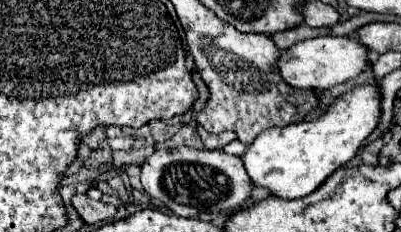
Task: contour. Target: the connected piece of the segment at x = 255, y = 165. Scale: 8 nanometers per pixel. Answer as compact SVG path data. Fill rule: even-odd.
M379 84L353 86L335 98L327 110L309 122L289 124L285 128L269 128L261 132L243 154L245 170L255 186L269 188L281 198L301 198L319 188L337 168L357 156L363 142L373 134L381 118Z

